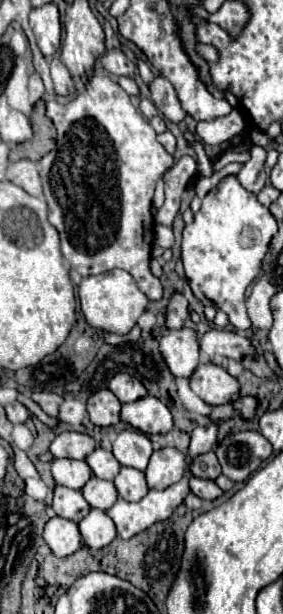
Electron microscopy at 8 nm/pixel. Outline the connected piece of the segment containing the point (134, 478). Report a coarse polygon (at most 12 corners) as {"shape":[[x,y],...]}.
{"shape":[[121,468],[115,476],[119,496],[137,502],[149,492],[145,474]]}

